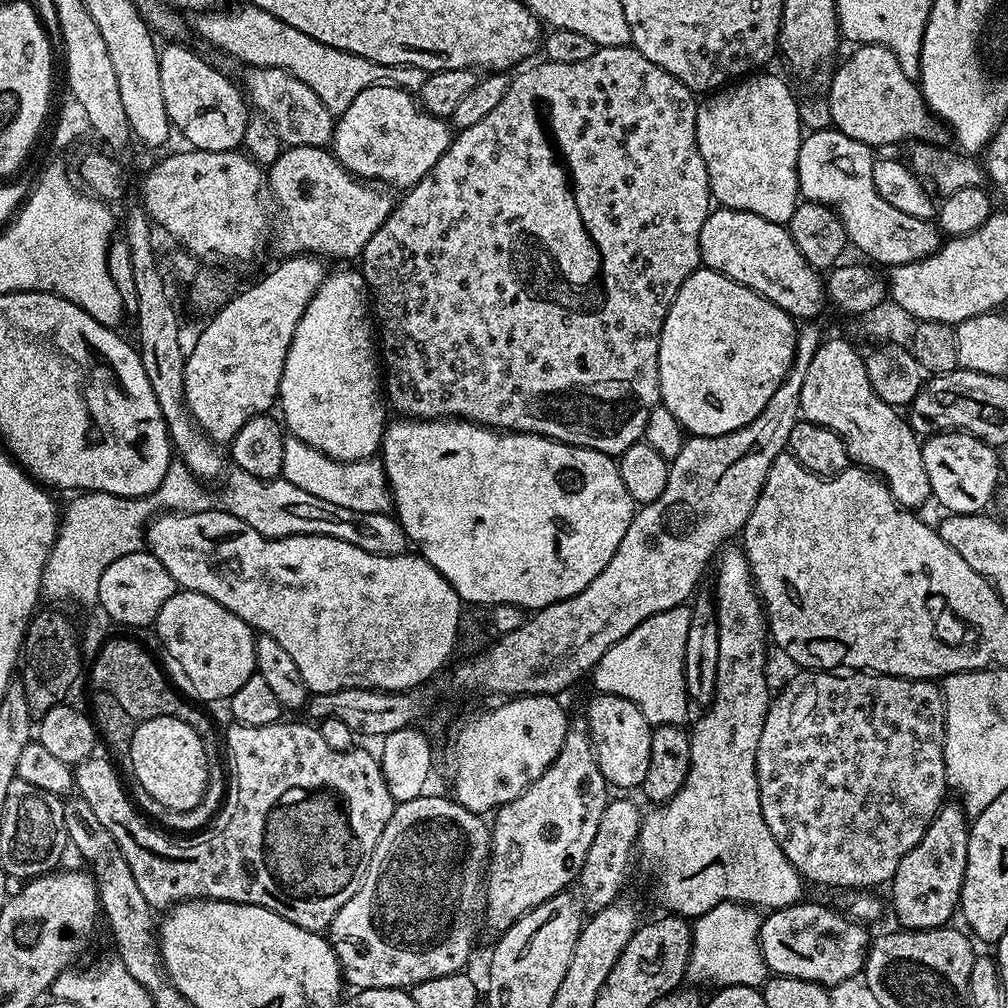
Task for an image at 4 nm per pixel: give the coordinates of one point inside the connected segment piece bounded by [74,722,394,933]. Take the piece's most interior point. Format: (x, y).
(307, 821)

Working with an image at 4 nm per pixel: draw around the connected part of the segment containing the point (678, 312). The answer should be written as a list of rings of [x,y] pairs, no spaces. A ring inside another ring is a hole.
[[[703,266],[682,282],[658,346],[660,399],[692,436],[730,434],[758,418],[792,369],[797,321],[754,290]]]

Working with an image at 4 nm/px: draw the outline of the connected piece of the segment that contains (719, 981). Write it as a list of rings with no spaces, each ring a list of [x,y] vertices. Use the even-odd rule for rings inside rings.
[[[719,904],[695,917],[687,979],[696,984],[716,984],[717,989],[759,989],[770,976],[760,952],[761,923],[761,913],[746,904]]]

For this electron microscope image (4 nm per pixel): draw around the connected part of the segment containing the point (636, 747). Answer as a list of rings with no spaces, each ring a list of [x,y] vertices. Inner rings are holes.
[[[596,694],[593,697],[588,704],[586,719],[592,748],[596,751],[596,761],[604,779],[613,789],[639,789],[646,778],[646,770],[650,770],[650,738],[653,725],[648,723],[639,706],[626,698],[607,694]]]

